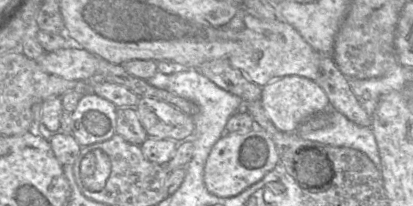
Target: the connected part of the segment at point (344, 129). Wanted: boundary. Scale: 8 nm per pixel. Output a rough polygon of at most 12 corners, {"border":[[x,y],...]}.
{"border":[[328,109],[328,124],[298,135],[308,141],[359,150],[381,171],[371,128]]}

